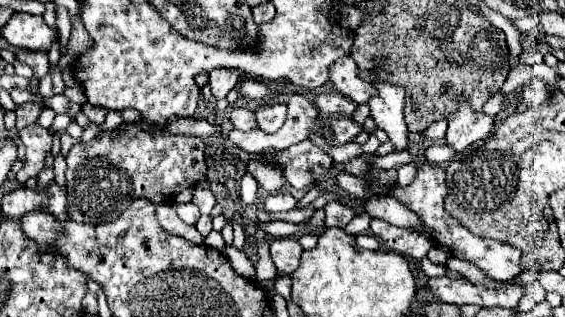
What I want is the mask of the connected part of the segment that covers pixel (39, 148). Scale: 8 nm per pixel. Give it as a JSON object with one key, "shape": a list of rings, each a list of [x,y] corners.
{"shape":[[[29,125],[19,135],[21,135],[21,139],[25,143],[25,149],[27,149],[25,151],[27,163],[17,173],[17,181],[21,185],[25,185],[27,179],[37,177],[37,173],[45,167],[45,157],[53,147],[53,135],[39,125]]]}

